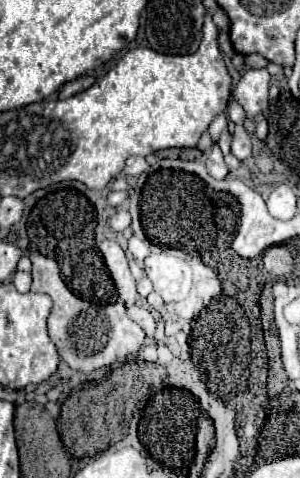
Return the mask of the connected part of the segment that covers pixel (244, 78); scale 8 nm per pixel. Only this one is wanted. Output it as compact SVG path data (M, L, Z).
M247 69L243 71L233 97L245 109L247 117L259 115L267 107L267 91L269 91L269 73L267 69Z

